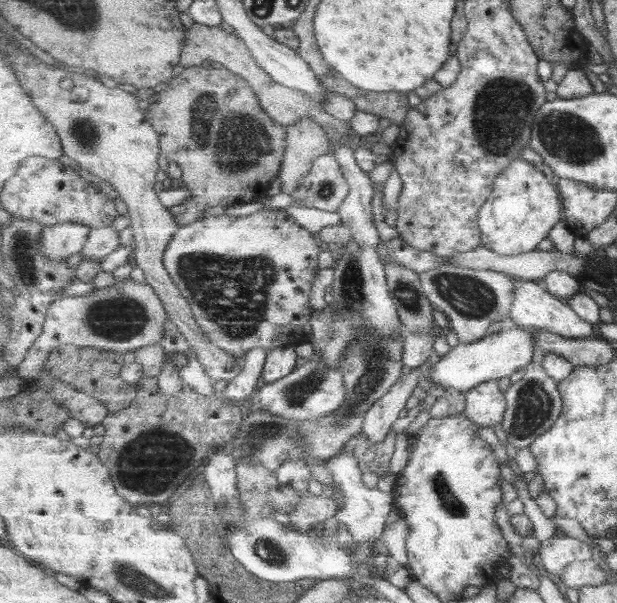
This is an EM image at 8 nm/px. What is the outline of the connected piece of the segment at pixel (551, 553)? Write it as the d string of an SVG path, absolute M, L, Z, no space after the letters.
M556 534L550 540L540 544L539 560L550 576L558 582L570 563L587 561L590 558L592 558L590 546L578 539L566 540L564 535Z

